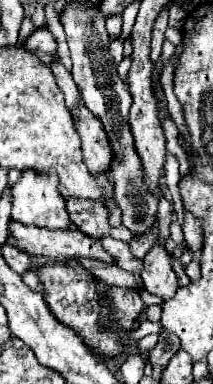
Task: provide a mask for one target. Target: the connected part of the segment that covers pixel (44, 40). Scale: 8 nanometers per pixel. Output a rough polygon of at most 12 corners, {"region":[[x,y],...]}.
{"region":[[35,29],[23,43],[31,53],[55,53],[47,29]]}

